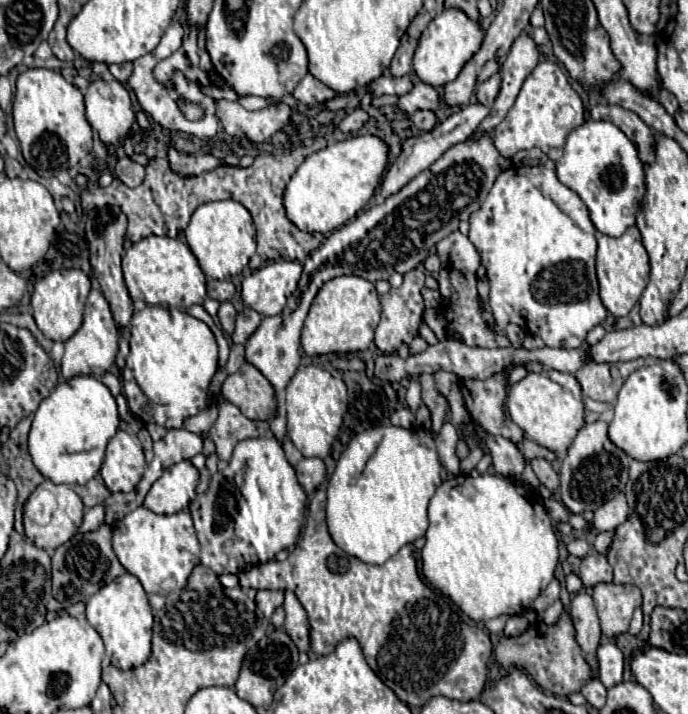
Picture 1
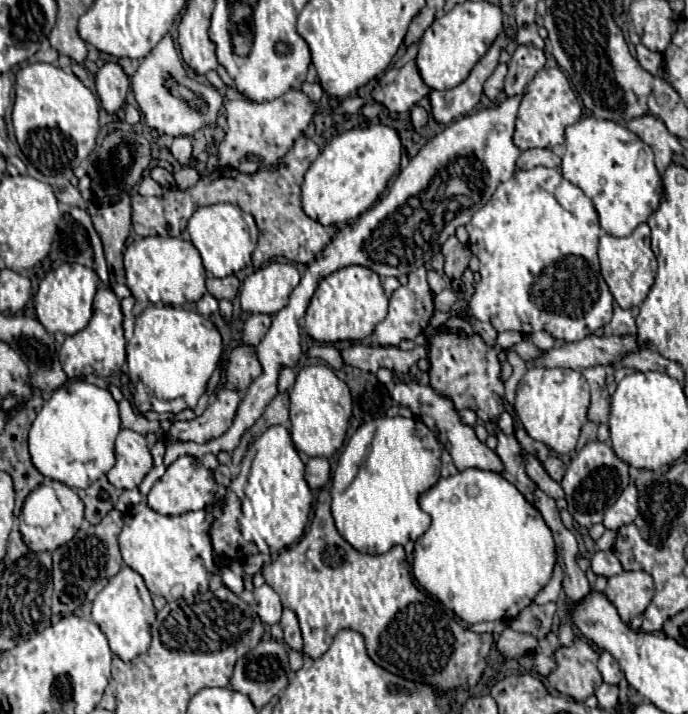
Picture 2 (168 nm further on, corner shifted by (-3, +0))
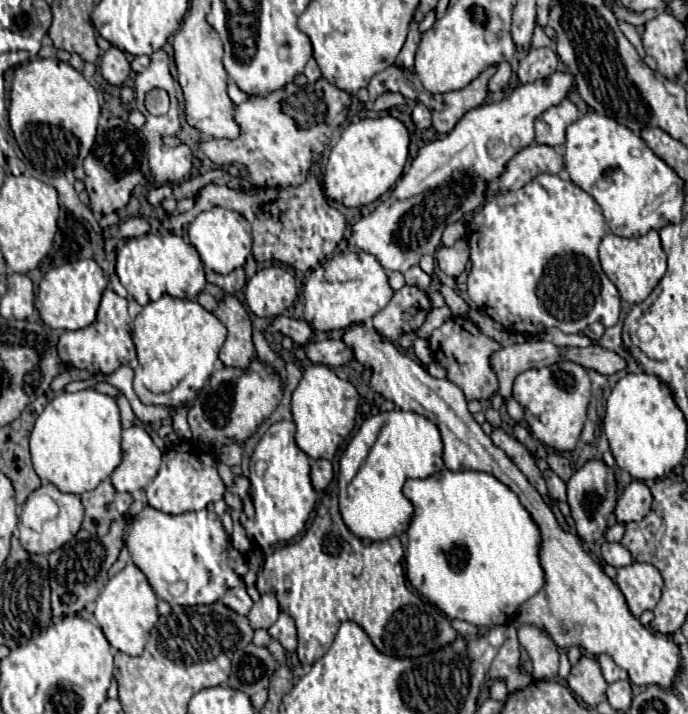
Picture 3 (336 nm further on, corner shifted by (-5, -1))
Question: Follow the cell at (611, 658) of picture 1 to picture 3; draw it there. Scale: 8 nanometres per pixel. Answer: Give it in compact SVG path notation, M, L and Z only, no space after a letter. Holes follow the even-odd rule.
M599 655L597 659L599 659L599 665L603 669L603 677L607 679L607 683L615 683L619 679L627 679L627 673L625 671L619 671L619 667L615 665L615 661L609 655Z

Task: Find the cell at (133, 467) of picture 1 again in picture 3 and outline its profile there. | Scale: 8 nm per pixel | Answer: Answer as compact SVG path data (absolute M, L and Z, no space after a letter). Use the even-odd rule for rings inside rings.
M133 425L123 431L123 461L113 471L111 481L117 491L137 491L143 489L161 469L161 451L151 441L149 433Z

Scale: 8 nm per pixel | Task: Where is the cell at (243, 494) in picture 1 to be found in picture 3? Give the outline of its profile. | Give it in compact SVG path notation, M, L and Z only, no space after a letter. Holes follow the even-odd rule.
M293 421L273 423L261 437L259 445L255 447L253 463L255 461L265 461L267 469L261 475L261 487L265 489L265 495L253 493L253 499L267 501L265 505L255 505L255 519L251 523L243 523L243 527L249 539L257 543L275 545L279 541L291 541L299 531L303 531L317 501L317 493L309 479L309 457L295 443L295 423Z

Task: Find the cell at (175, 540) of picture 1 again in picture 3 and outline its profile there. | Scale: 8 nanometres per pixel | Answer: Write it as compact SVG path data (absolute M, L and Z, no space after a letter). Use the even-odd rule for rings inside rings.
M212 506L181 515L167 515L145 507L129 523L127 547L133 563L145 573L155 595L169 605L211 605L228 589L244 583L249 563L232 545L221 517Z

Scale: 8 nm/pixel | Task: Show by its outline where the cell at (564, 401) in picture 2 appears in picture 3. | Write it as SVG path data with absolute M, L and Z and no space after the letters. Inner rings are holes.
M559 361L553 363L551 367L523 371L521 375L517 375L513 383L513 399L521 403L531 433L535 435L535 439L557 451L575 449L587 417L589 397L591 381L587 369L571 361Z

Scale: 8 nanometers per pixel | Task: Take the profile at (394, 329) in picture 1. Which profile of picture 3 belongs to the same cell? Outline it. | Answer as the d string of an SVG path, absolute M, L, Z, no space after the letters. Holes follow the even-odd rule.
M405 285L393 293L389 305L375 313L373 327L389 341L395 341L401 333L411 333L421 327L427 313L431 311L431 301L419 287Z

